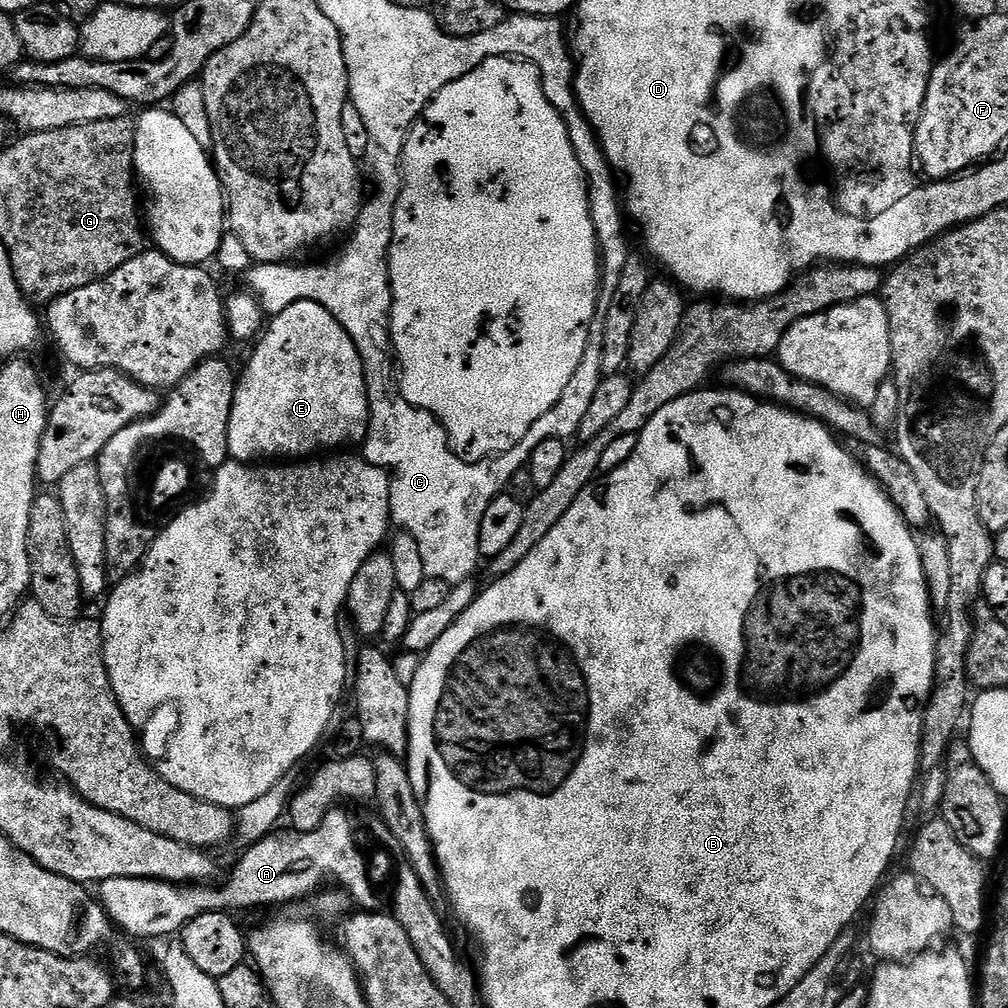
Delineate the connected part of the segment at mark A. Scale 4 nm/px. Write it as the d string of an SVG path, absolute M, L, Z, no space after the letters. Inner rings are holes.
M340 806L332 808L314 830L277 830L257 844L247 845L221 888L208 888L212 886L203 883L171 884L146 878L110 878L100 881L98 899L104 905L109 921L119 931L121 928L140 940L175 937L187 924L194 922L198 914L236 910L232 908L264 908L267 904L288 904L291 900L312 898L327 885L324 884L327 880L332 879L340 883L337 885L355 903L357 900L361 904L361 909L375 909L376 892L368 877L368 864L364 861L363 850L356 845L358 828L352 825L344 810Z

